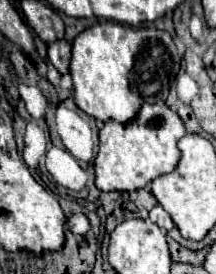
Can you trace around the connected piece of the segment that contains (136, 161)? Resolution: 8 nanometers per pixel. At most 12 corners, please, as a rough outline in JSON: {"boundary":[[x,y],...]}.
{"boundary":[[145,103],[99,131],[95,185],[147,187],[181,159],[183,119]]}

